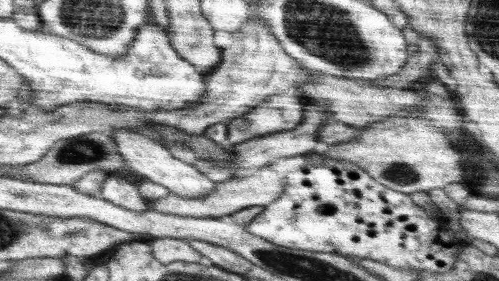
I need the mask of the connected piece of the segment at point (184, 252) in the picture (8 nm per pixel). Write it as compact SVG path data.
M151 238L149 241L151 254L155 260L161 264L169 262L185 261L198 263L201 260L201 254L197 252L186 240L175 238Z

